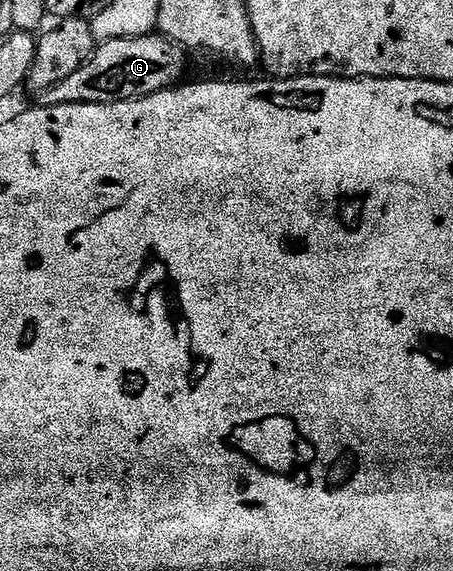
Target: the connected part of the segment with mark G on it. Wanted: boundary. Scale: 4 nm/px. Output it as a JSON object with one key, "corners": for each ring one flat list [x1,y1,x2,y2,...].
{"corners":[[165,35,103,41,79,69,68,75,68,79,60,79,60,83,44,90,40,101,44,105,71,105,77,101,103,105,147,97,169,89,185,78,182,76,186,73,186,57,187,50]]}

